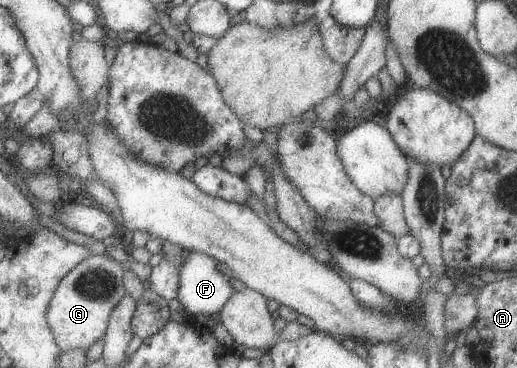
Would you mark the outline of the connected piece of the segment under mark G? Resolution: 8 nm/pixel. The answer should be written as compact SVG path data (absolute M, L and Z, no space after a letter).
M96 252L64 279L48 311L48 321L64 351L89 349L98 340L105 339L110 329L112 315L129 295L124 285L127 270L126 265L107 253L99 255L99 252Z

